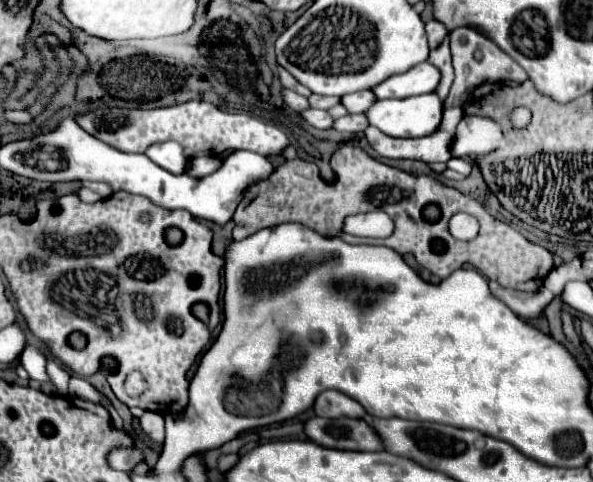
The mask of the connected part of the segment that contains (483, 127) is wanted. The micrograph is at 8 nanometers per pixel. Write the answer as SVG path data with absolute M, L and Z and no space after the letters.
M463 117L451 145L453 157L477 157L497 149L501 129L495 121L483 117Z

